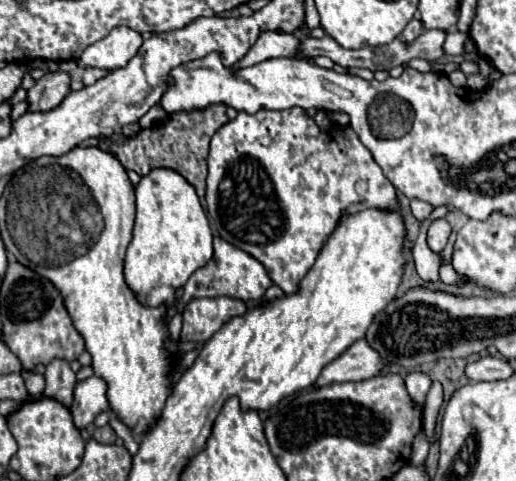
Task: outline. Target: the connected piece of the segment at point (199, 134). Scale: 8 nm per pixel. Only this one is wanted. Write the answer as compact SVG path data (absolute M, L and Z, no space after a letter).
M209 104L203 110L191 110L191 112L173 112L171 120L155 130L141 130L135 138L127 138L121 144L111 144L109 140L101 140L101 148L107 148L115 152L121 160L121 164L127 170L135 170L137 174L145 176L151 172L151 168L173 168L177 170L189 184L195 186L199 198L205 198L205 178L207 178L207 152L211 136L219 126L223 126L229 118L225 114L225 104Z

